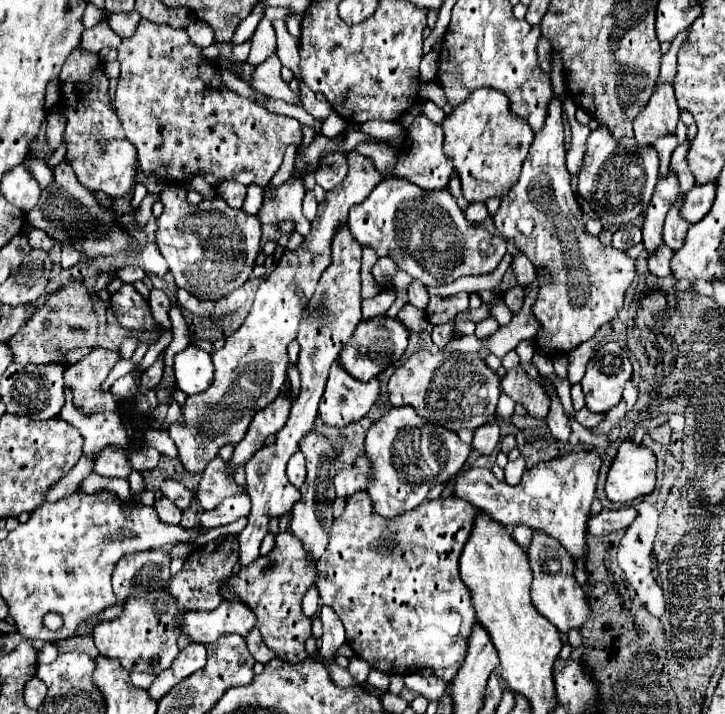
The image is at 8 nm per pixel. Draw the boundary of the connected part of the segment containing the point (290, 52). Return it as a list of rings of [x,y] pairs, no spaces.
[[[274,20],[274,30],[278,36],[278,50],[276,54],[280,56],[282,64],[292,68],[294,74],[298,76],[298,38],[290,36],[290,32],[286,30],[286,20]]]

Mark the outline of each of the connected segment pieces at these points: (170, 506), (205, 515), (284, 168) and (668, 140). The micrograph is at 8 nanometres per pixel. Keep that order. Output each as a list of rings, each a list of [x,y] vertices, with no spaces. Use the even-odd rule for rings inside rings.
[[[166,496],[156,498],[156,500],[154,500],[154,508],[156,508],[156,512],[158,512],[158,518],[160,518],[164,524],[180,524],[180,518],[182,518],[180,508],[174,506],[174,502],[166,500]]]
[[[240,494],[240,496],[228,496],[222,500],[222,504],[218,504],[218,508],[202,512],[200,522],[206,528],[212,528],[212,526],[224,526],[236,522],[238,518],[248,514],[250,514],[250,496]]]
[[[294,145],[287,146],[282,165],[280,166],[279,170],[274,174],[267,186],[263,188],[264,191],[271,190],[273,192],[289,179],[294,170],[296,150],[297,147]]]
[[[676,134],[664,136],[655,142],[654,147],[659,153],[660,160],[660,180],[662,180],[669,171],[671,155],[677,146],[678,139]]]

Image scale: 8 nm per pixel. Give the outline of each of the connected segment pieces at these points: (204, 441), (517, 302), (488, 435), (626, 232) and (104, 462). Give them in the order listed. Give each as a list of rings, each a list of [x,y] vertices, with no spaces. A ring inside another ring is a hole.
[[[354,150],[348,154],[348,166],[350,170],[346,180],[326,192],[324,202],[320,202],[318,214],[312,220],[312,230],[304,236],[302,246],[296,250],[284,250],[272,274],[260,284],[244,324],[230,338],[226,338],[222,350],[212,352],[212,386],[198,396],[186,398],[186,404],[182,406],[182,424],[168,424],[168,434],[178,448],[178,456],[186,472],[202,474],[216,452],[224,444],[238,444],[244,438],[254,414],[270,406],[280,394],[288,366],[286,346],[296,340],[302,304],[312,298],[318,278],[332,264],[332,238],[340,226],[346,226],[348,210],[366,200],[366,196],[374,190],[374,184],[384,180],[384,174],[378,172],[374,162]],[[298,290],[304,296],[298,296]]]
[[[510,286],[504,294],[504,302],[512,312],[518,312],[522,308],[524,296],[526,296],[526,290],[522,286]]]
[[[490,422],[474,432],[472,450],[480,450],[482,454],[488,456],[494,452],[498,442],[500,442],[500,426],[498,426],[498,422]]]
[[[626,226],[616,230],[612,237],[612,246],[618,250],[628,250],[642,240],[642,232],[638,226]]]
[[[104,448],[102,456],[94,464],[94,472],[106,478],[128,478],[132,472],[132,466],[126,462],[126,454],[130,448]]]

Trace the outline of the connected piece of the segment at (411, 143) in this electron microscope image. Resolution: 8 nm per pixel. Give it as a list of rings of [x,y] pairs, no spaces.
[[[418,116],[406,132],[402,150],[398,154],[398,162],[394,166],[394,176],[402,176],[402,178],[418,184],[420,188],[428,188],[428,190],[446,188],[448,180],[454,172],[454,166],[450,164],[450,158],[444,156],[442,142],[444,142],[444,132],[442,132],[440,124],[434,124],[426,116]]]

